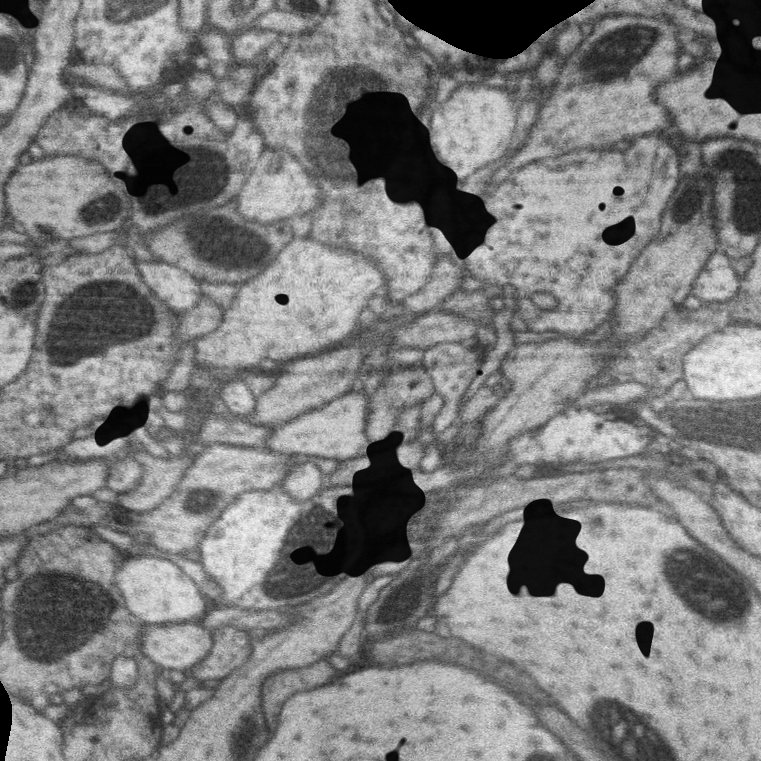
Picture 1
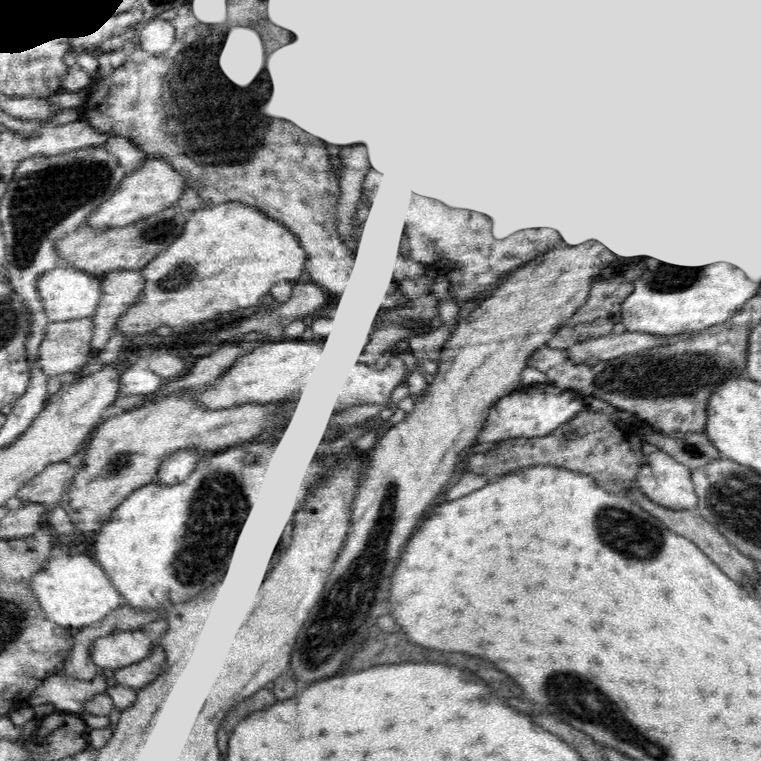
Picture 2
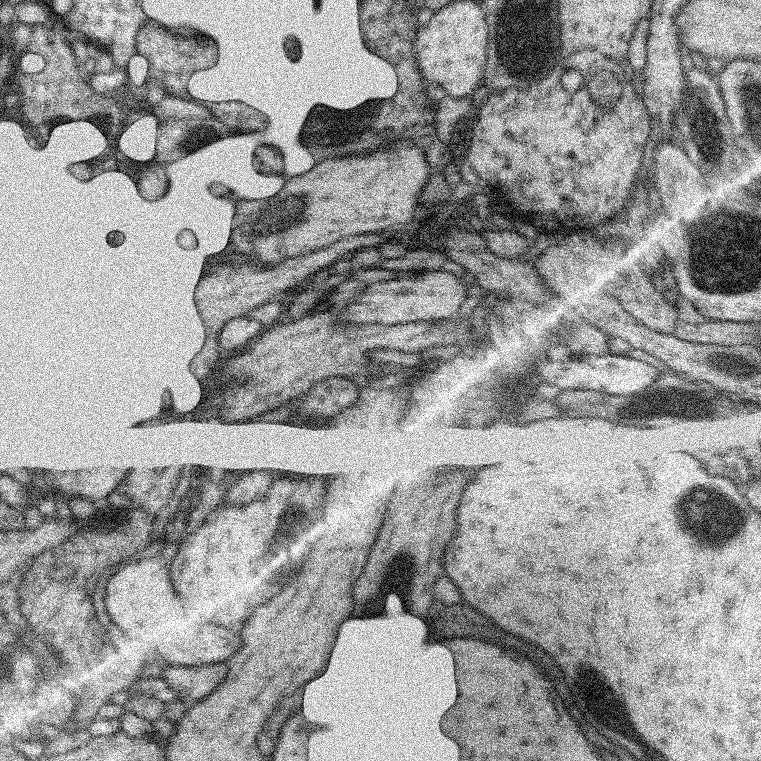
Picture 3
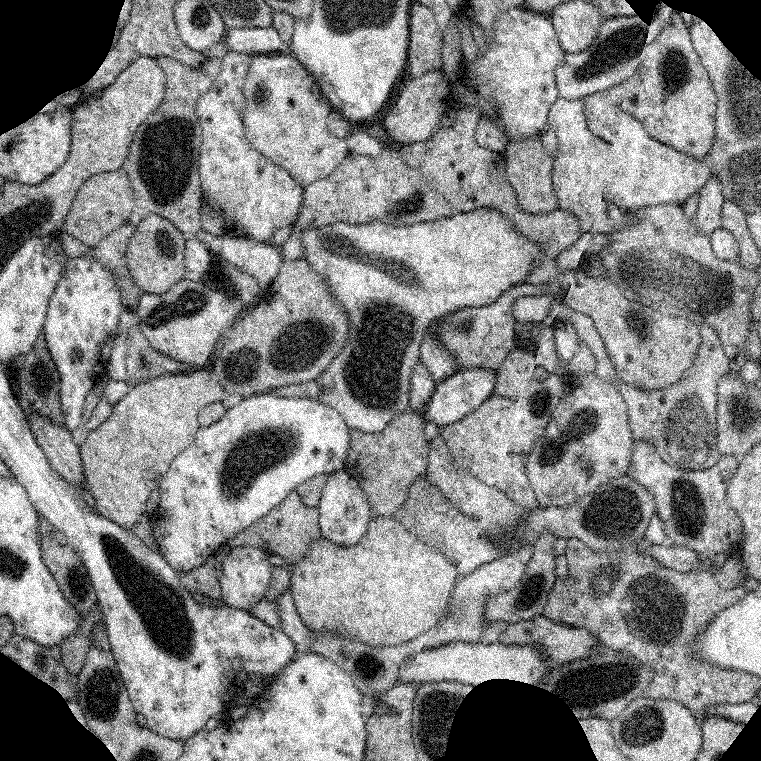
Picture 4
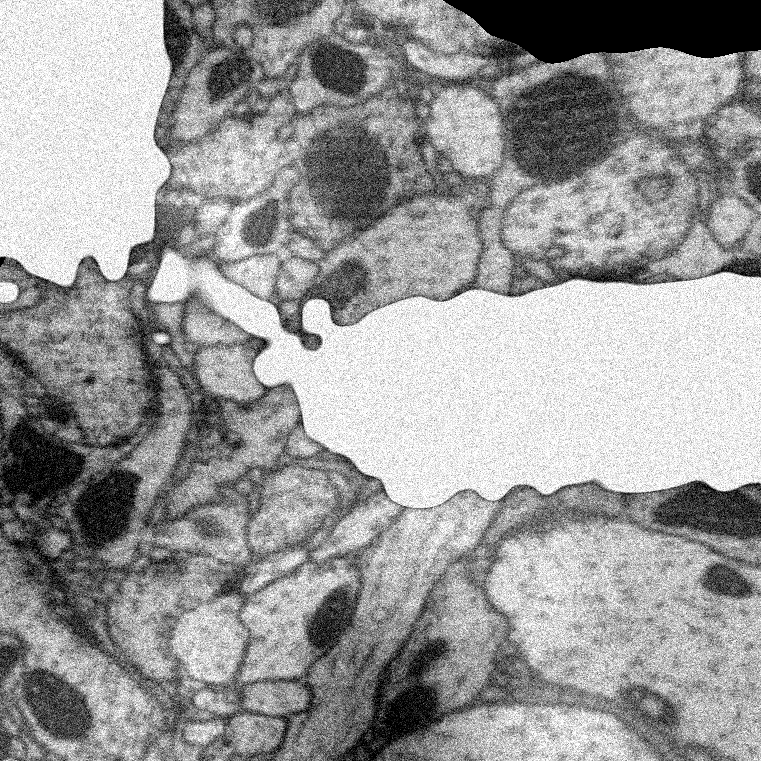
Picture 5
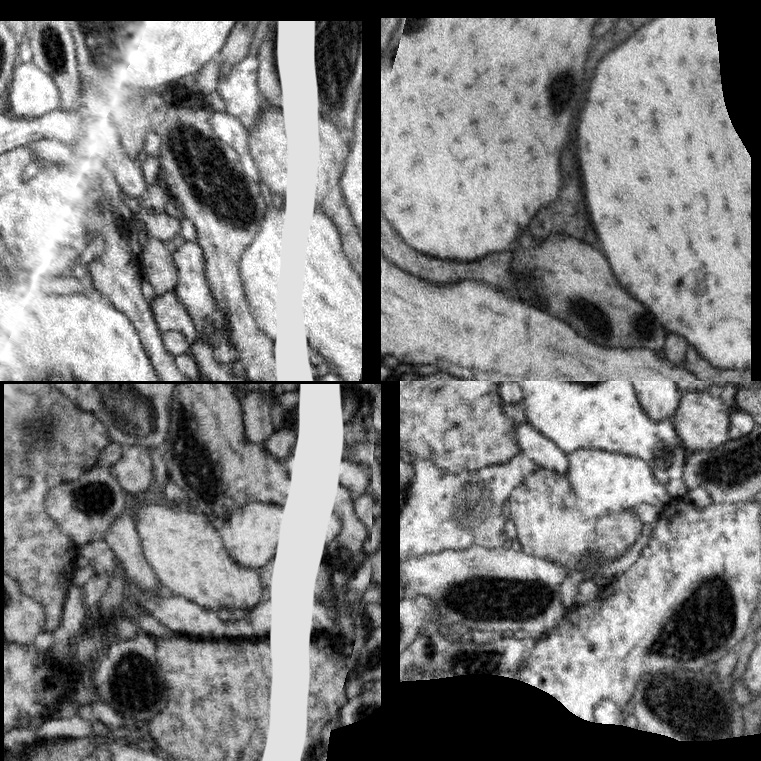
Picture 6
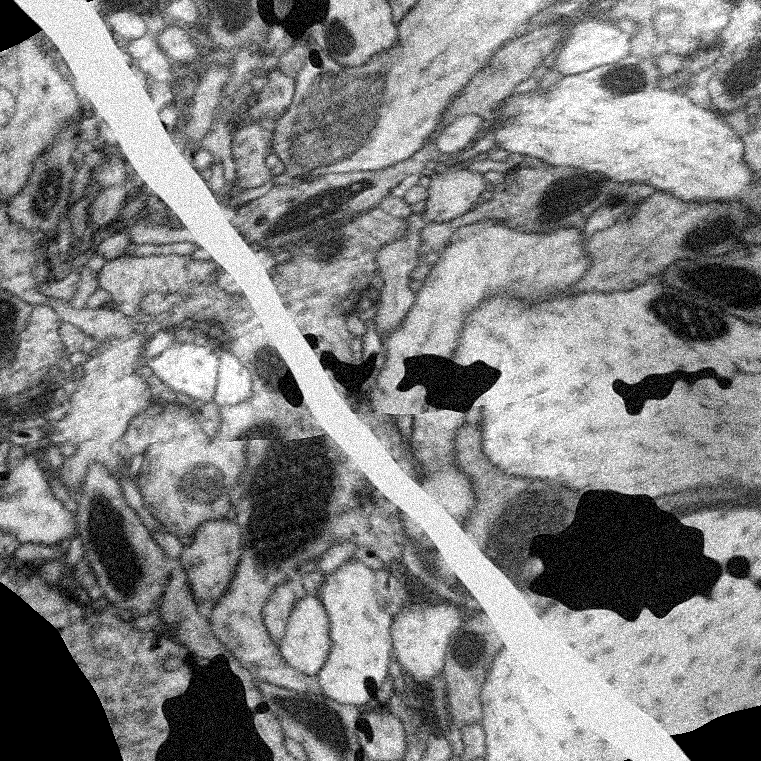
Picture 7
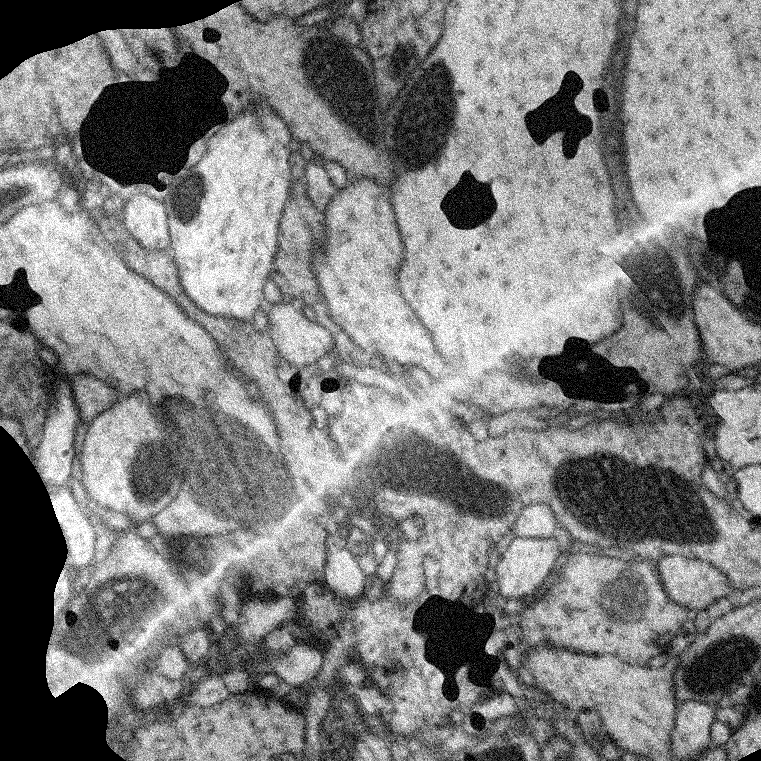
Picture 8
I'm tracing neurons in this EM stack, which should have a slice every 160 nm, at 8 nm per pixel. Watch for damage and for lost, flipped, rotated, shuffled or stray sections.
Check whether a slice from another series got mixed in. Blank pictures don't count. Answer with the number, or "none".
4

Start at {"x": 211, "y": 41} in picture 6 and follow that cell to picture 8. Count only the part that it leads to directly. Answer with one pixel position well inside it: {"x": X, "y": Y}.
{"x": 223, "y": 212}

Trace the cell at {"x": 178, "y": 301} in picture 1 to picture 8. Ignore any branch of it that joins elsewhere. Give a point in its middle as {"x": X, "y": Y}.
{"x": 523, "y": 568}

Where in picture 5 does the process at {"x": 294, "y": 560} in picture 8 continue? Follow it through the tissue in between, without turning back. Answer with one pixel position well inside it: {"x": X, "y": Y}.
{"x": 293, "y": 279}

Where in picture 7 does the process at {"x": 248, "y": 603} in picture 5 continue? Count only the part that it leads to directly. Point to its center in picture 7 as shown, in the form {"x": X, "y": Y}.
{"x": 359, "y": 604}

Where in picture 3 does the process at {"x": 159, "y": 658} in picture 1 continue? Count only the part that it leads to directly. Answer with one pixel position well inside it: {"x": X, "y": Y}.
{"x": 198, "y": 644}

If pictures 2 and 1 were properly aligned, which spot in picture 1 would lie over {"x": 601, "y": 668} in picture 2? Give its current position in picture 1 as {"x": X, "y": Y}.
{"x": 646, "y": 709}

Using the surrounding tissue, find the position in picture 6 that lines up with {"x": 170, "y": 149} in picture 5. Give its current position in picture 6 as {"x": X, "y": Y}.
{"x": 22, "y": 628}

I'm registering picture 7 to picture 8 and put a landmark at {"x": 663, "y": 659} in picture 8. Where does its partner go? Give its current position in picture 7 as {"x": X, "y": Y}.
{"x": 136, "y": 511}

